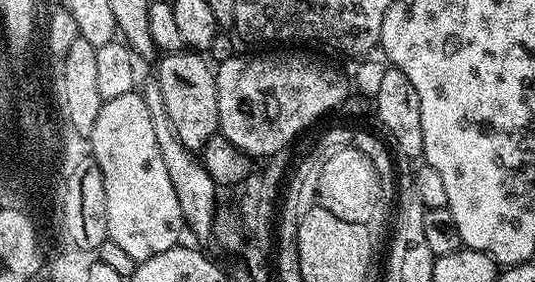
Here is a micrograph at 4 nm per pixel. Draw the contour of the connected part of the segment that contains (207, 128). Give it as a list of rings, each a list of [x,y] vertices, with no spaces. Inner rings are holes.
[[[197,51],[167,53],[160,59],[161,66],[155,80],[163,95],[163,107],[167,107],[167,119],[171,119],[175,135],[189,150],[201,151],[207,141],[219,133],[219,99],[214,66]]]

